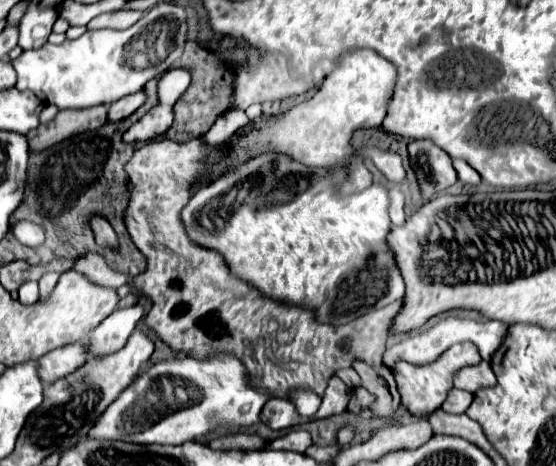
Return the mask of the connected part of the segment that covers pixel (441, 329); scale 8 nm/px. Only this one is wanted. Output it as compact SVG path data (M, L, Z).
M454 317L440 319L436 325L420 331L418 335L406 337L406 339L398 341L396 345L392 345L390 349L386 349L384 365L388 369L392 369L394 363L398 363L398 361L406 361L406 363L412 363L412 365L428 365L428 363L436 361L448 347L452 347L456 343L462 343L462 341L472 341L480 349L482 359L490 361L494 351L502 345L506 333L508 333L508 327L504 323L492 321L492 319L454 319Z

